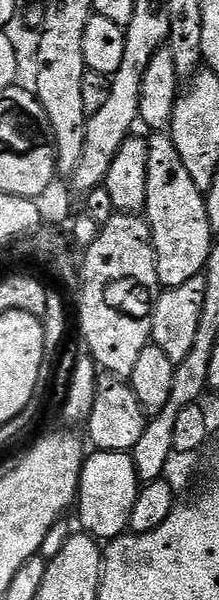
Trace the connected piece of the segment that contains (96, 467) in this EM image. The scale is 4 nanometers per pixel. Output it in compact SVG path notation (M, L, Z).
M98 450L91 458L89 455L82 464L76 499L76 511L82 521L81 529L99 540L118 538L127 533L139 489L136 464L129 453Z

